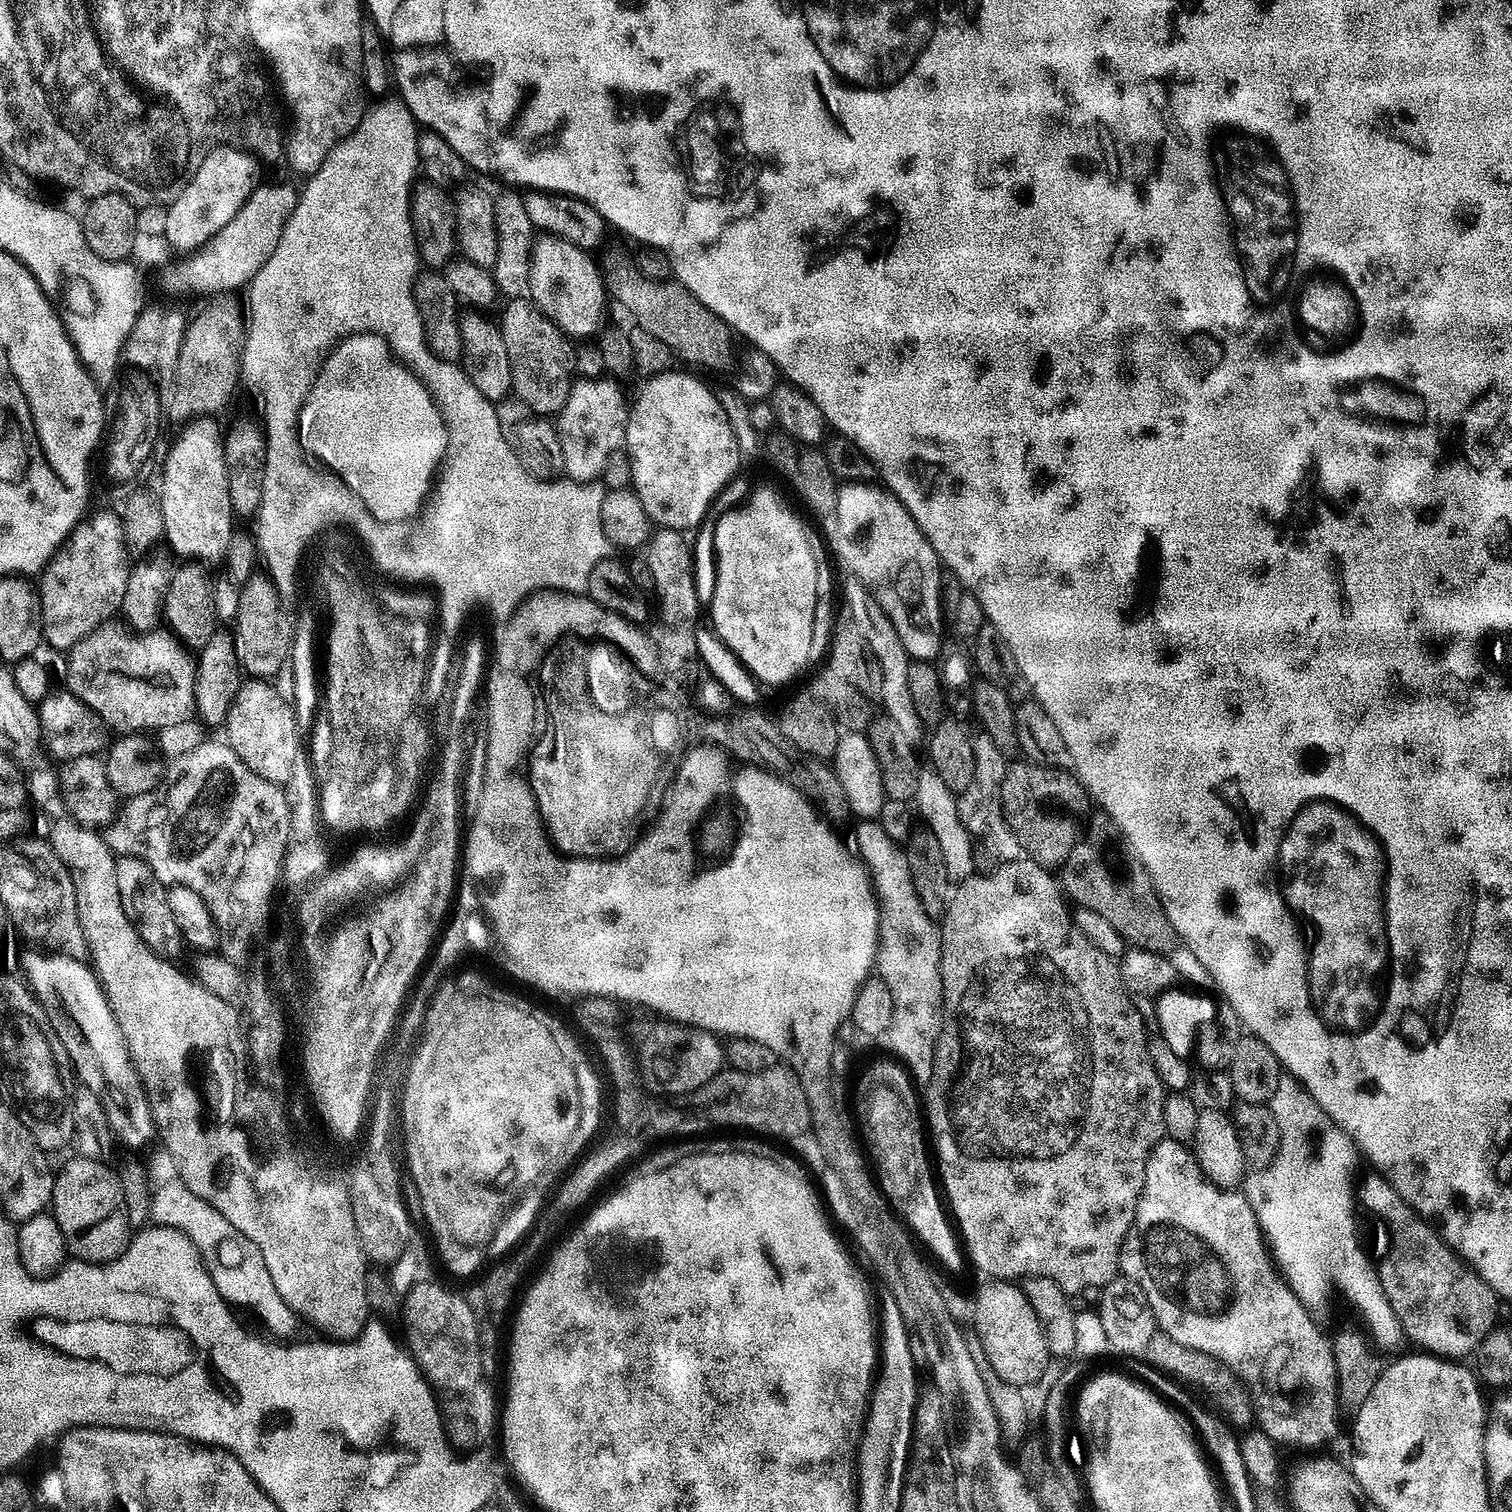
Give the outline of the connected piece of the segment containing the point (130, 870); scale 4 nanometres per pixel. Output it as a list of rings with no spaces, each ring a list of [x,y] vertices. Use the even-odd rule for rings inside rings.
[[[121,856],[116,861],[114,875],[118,881],[118,895],[122,898],[122,910],[126,918],[130,918],[134,930],[138,930],[138,938],[142,938],[157,956],[175,958],[180,951],[185,951],[184,935],[178,930],[178,922],[174,922],[174,914],[170,911],[168,888],[157,880],[150,866],[133,856]]]

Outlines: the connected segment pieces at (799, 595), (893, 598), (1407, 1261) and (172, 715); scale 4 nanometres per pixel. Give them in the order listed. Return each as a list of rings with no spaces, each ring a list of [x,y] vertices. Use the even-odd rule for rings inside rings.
[[[758,487],[743,503],[721,514],[716,520],[716,528],[713,530],[713,546],[715,548],[716,585],[711,604],[716,607],[716,624],[720,624],[720,632],[724,632],[719,643],[723,645],[731,655],[735,656],[741,665],[748,667],[749,677],[764,676],[764,680],[780,680],[785,686],[792,684],[792,679],[809,667],[809,645],[811,626],[814,625],[815,590],[817,589],[818,570],[816,569],[818,557],[812,553],[812,544],[808,541],[808,532],[804,524],[784,505],[784,500],[772,488]]]
[[[845,483],[838,494],[834,531],[836,531],[836,552],[840,555],[841,562],[848,567],[847,571],[851,575],[858,577],[861,584],[876,599],[878,606],[882,606],[894,630],[898,630],[898,638],[902,638],[902,646],[906,646],[909,657],[912,660],[935,661],[942,652],[940,643],[944,640],[944,632],[946,636],[946,616],[945,613],[944,616],[940,613],[942,565],[936,557],[936,551],[922,534],[918,522],[910,518],[904,503],[897,496],[893,496],[887,488],[877,486],[875,483]]]
[[[1379,1174],[1371,1175],[1361,1182],[1360,1188],[1358,1184],[1358,1204],[1359,1207],[1361,1204],[1366,1211],[1381,1216],[1385,1226],[1388,1227],[1388,1249],[1385,1250],[1384,1257],[1378,1260],[1376,1273],[1380,1279],[1382,1294],[1386,1296],[1390,1310],[1394,1310],[1400,1329],[1409,1341],[1412,1339],[1420,1347],[1417,1349],[1425,1353],[1441,1358],[1471,1357],[1476,1351],[1478,1342],[1497,1323],[1496,1291],[1483,1280],[1480,1273],[1469,1268],[1457,1256],[1456,1251],[1436,1233],[1436,1229],[1403,1200],[1398,1190],[1394,1190],[1394,1186],[1390,1186],[1390,1182],[1386,1182]]]
[[[109,622],[102,628],[95,628],[93,632],[86,638],[82,638],[82,642],[78,642],[74,647],[67,649],[68,656],[68,684],[67,691],[76,696],[90,711],[95,712],[96,717],[101,720],[109,729],[113,728],[116,734],[144,734],[148,728],[172,728],[175,724],[180,724],[189,715],[194,712],[196,699],[194,698],[194,690],[196,689],[196,660],[193,653],[182,647],[167,631],[153,630],[151,632],[141,632],[133,634],[131,631],[125,630],[123,627],[115,628],[115,623]]]

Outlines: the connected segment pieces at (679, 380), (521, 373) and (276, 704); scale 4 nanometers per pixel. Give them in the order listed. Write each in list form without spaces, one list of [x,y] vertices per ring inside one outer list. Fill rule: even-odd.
[[[669,370],[660,372],[657,376],[649,376],[643,381],[644,385],[640,388],[640,393],[636,396],[636,401],[631,401],[628,409],[628,424],[624,428],[623,447],[628,453],[630,462],[632,463],[632,483],[631,487],[638,494],[638,498],[642,502],[642,506],[646,506],[646,514],[652,519],[653,525],[661,528],[679,528],[681,530],[696,530],[707,514],[708,507],[716,498],[720,491],[732,480],[734,476],[741,471],[740,460],[742,461],[742,453],[738,442],[734,438],[734,430],[730,426],[730,422],[726,418],[726,410],[722,410],[720,405],[720,397],[714,391],[711,392],[702,381],[691,371],[676,372],[677,370]]]
[[[511,299],[499,323],[500,333],[506,338],[506,354],[510,354],[512,392],[530,410],[540,416],[555,417],[566,406],[570,390],[577,379],[576,348],[573,341],[552,319],[545,316],[531,299]]]
[[[248,678],[243,681],[228,711],[226,742],[266,782],[285,785],[291,778],[292,755],[295,753],[295,710],[289,697],[264,678]]]

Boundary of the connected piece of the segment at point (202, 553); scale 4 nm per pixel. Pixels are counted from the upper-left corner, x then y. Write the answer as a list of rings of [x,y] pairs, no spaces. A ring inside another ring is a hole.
[[[196,418],[187,425],[188,428],[172,444],[168,457],[164,460],[164,497],[160,496],[158,503],[164,519],[164,540],[169,544],[184,562],[199,562],[217,564],[228,555],[230,538],[234,531],[234,517],[230,506],[228,493],[228,475],[226,474],[226,458],[222,434],[212,418]]]

